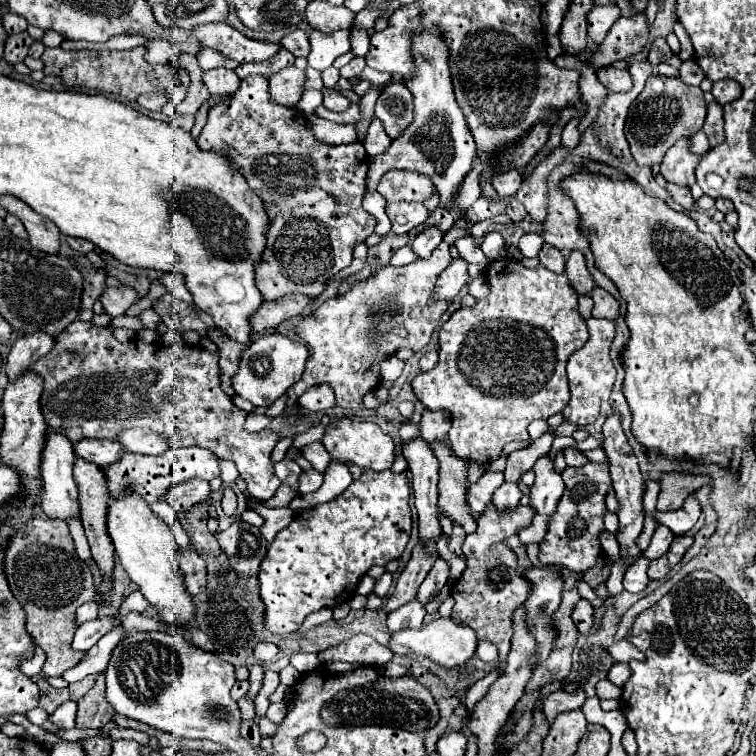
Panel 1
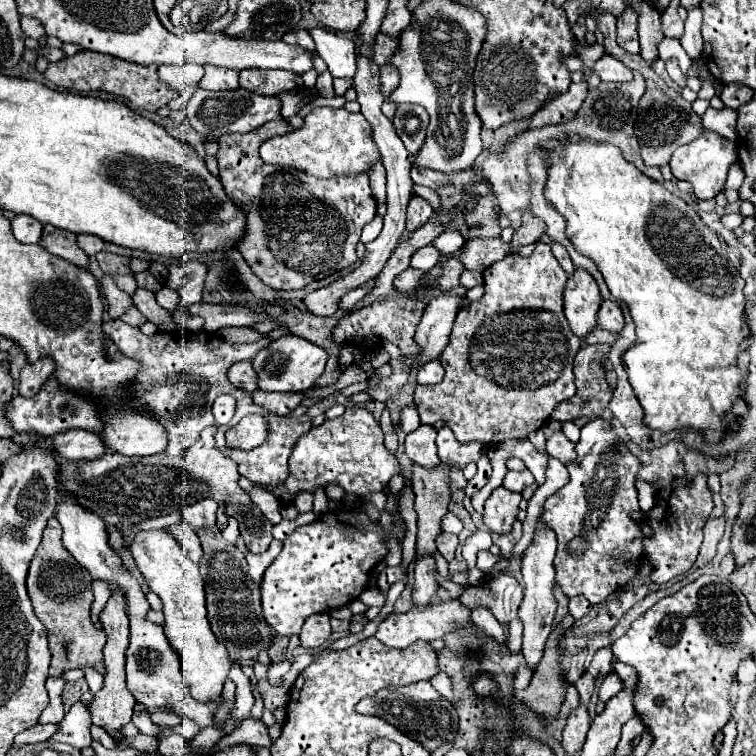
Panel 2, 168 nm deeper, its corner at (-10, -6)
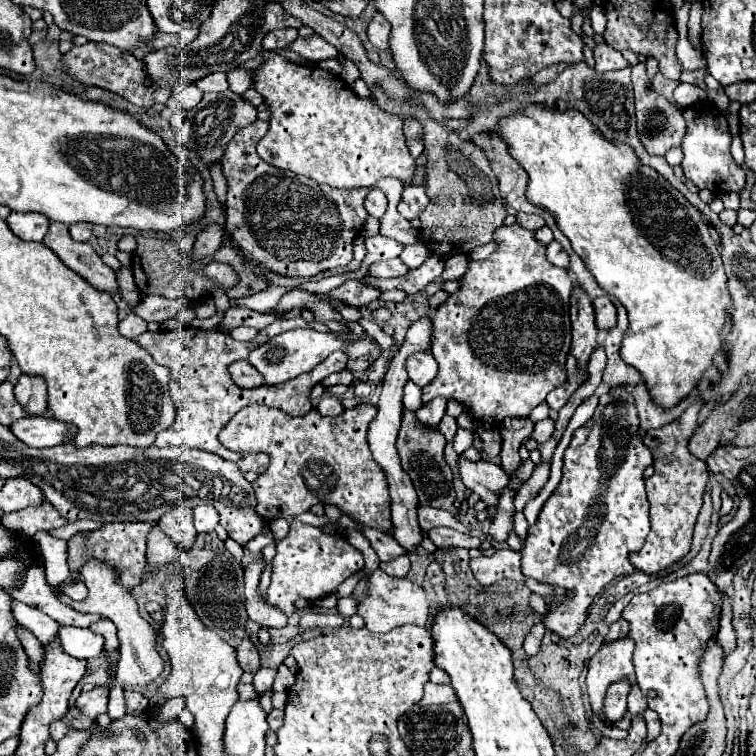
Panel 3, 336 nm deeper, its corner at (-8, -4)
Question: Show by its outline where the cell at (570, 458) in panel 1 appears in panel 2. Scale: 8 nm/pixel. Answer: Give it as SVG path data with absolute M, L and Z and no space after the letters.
M554 432L554 434L548 436L546 452L548 452L548 456L562 460L564 464L566 464L566 460L574 460L574 454L576 454L574 444L562 432Z

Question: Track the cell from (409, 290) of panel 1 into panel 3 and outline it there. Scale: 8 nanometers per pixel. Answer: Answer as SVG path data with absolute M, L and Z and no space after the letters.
M400 258L378 262L370 266L370 274L378 278L398 278L398 276L404 276L406 272L408 268L404 268L404 262L400 262Z

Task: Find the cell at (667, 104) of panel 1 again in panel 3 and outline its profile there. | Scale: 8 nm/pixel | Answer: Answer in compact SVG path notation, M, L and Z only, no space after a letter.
M642 62L632 66L632 84L634 84L634 96L636 96L636 120L638 120L640 142L644 144L648 154L664 156L666 150L670 150L672 146L680 146L686 134L686 122L684 122L682 110L652 88L652 82L646 74L646 66Z

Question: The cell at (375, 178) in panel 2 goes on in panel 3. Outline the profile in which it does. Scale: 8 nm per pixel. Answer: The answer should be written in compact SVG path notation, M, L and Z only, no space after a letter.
M370 188L368 196L366 196L366 204L364 204L368 214L372 214L376 218L382 218L382 214L386 212L386 204L388 204L386 194L380 188Z

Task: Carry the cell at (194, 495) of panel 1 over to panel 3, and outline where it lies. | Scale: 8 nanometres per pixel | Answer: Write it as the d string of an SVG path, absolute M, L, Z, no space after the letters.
M212 506L194 508L194 526L198 532L212 532L218 524L218 512Z

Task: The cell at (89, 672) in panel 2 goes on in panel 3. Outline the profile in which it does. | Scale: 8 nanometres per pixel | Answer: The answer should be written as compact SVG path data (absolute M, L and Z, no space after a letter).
M62 626L58 634L64 652L76 660L94 660L104 650L104 638L88 628Z

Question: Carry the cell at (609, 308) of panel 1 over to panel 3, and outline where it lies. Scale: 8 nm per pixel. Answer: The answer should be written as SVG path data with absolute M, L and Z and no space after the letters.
M600 296L594 300L594 312L596 312L596 326L602 330L610 330L616 326L616 306L608 296Z

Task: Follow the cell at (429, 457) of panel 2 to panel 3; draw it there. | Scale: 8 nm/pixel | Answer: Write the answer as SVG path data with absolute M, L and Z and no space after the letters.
M434 398L428 406L422 406L416 412L416 418L422 426L426 428L436 428L442 420L442 416L446 414L446 400L444 398Z

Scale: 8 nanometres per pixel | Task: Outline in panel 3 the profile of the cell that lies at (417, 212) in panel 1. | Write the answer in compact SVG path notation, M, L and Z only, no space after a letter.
M406 186L402 192L402 200L398 204L398 212L406 218L418 218L420 212L428 206L428 196L424 192L424 186Z

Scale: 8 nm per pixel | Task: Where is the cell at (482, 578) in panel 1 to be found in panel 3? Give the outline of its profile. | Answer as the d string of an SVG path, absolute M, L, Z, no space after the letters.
M460 458L460 476L466 488L480 496L486 506L496 508L500 502L500 490L510 482L510 476L494 462L470 462Z

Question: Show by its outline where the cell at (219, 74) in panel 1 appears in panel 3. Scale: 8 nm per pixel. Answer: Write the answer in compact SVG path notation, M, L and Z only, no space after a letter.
M214 72L214 74L208 74L206 78L196 80L196 86L198 86L202 92L222 92L222 90L228 88L226 72Z

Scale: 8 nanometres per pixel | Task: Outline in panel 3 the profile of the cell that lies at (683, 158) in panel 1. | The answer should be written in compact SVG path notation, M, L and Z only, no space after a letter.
M708 100L696 102L684 110L684 118L688 124L684 142L682 142L682 152L684 152L684 162L682 170L686 180L694 182L700 190L710 190L714 194L722 194L728 190L740 192L746 182L746 172L734 164L730 156L730 130L726 116L716 110L716 106Z

